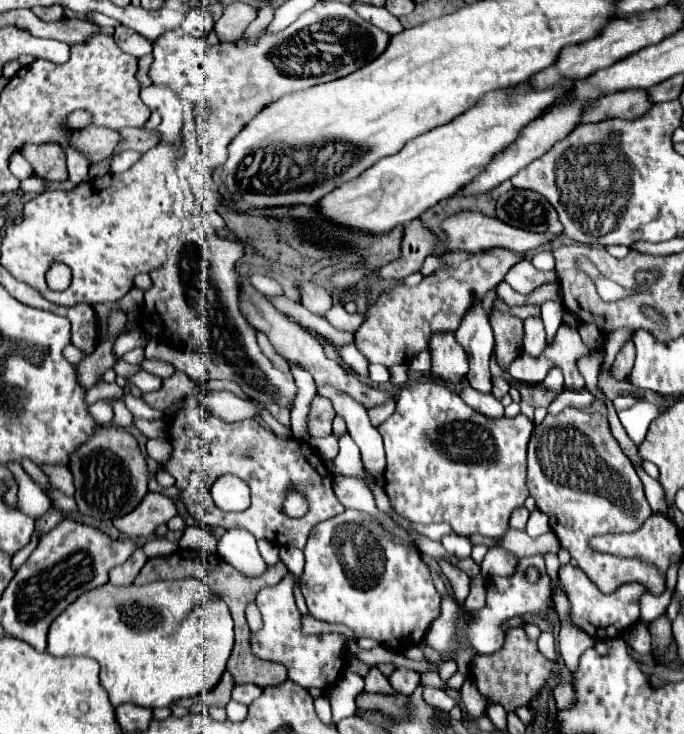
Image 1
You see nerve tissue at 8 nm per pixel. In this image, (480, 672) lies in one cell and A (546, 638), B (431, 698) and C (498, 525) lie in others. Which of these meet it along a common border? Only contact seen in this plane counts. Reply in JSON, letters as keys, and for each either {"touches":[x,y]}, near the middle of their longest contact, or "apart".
{"A":{"touches":[542,654]},"B":"apart","C":"apart"}

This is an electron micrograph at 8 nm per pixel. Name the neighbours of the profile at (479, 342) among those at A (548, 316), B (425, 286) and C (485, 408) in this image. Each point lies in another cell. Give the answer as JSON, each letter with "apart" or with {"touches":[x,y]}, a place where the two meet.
{"A":"apart","B":{"touches":[465,312]},"C":{"touches":[477,389]}}

